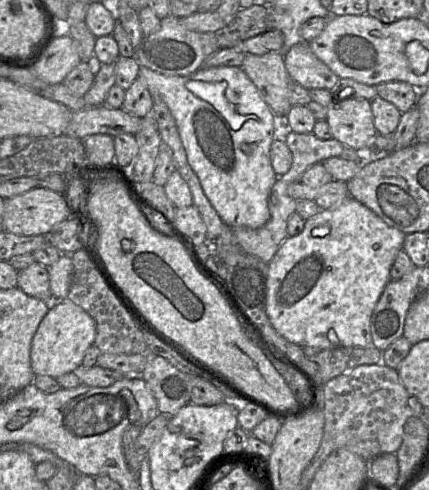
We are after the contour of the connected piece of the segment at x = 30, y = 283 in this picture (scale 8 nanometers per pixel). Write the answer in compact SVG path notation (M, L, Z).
M38 262L18 271L17 287L27 295L46 303L51 304L54 300L50 290L49 272L46 266Z

